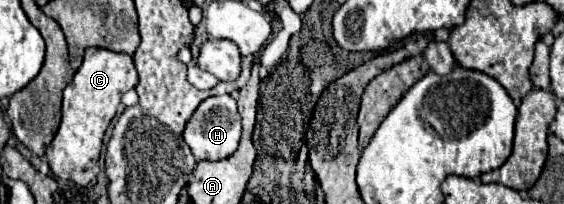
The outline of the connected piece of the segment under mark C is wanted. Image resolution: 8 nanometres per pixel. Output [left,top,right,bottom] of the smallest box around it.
[45,48,137,186]

